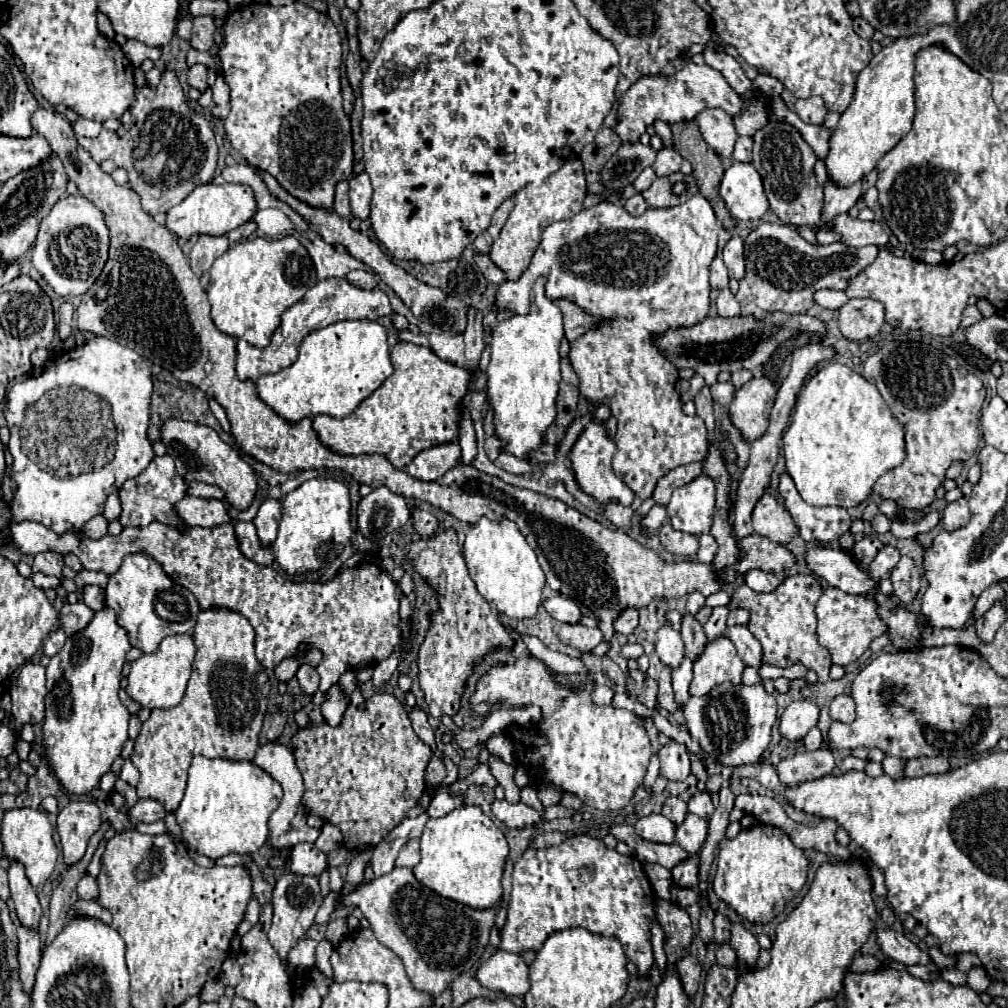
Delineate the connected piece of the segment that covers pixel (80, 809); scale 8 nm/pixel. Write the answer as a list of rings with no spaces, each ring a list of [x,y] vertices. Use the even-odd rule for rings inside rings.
[[[77,799],[65,805],[57,817],[57,833],[61,837],[61,847],[65,863],[77,863],[87,847],[89,837],[101,825],[101,811],[95,801]]]

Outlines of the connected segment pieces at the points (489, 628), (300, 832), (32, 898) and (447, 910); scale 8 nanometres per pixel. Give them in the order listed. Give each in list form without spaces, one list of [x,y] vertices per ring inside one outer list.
[[[455,529],[413,541],[413,545],[405,549],[405,557],[413,571],[417,571],[439,595],[439,609],[429,613],[431,629],[419,647],[419,683],[425,693],[429,715],[453,717],[461,707],[461,695],[467,679],[473,675],[473,665],[481,663],[481,659],[493,649],[513,649],[515,641],[501,625],[499,613],[495,609],[491,611],[491,605],[477,593],[459,551]]]
[[[267,743],[263,745],[253,761],[257,767],[261,767],[263,771],[267,771],[275,781],[281,783],[283,787],[283,801],[281,805],[273,811],[273,815],[269,817],[269,845],[275,849],[275,851],[283,851],[283,849],[289,849],[301,841],[309,841],[309,843],[315,843],[315,839],[319,837],[319,829],[311,829],[307,825],[307,814],[303,809],[302,797],[304,793],[304,783],[299,775],[299,769],[295,765],[295,759],[293,759],[293,753],[289,747],[283,747],[281,743]]]
[[[13,861],[9,867],[9,889],[11,889],[11,897],[15,901],[17,919],[21,921],[21,925],[27,929],[37,929],[39,919],[41,919],[41,905],[39,905],[35,889],[31,887],[29,879],[25,877],[23,865],[17,861]]]
[[[395,867],[391,873],[359,885],[353,893],[345,895],[341,903],[359,907],[379,943],[393,949],[403,959],[415,989],[429,991],[435,997],[451,985],[453,977],[469,971],[481,959],[499,909],[497,905],[479,911],[445,899],[421,885],[413,871],[403,867]]]

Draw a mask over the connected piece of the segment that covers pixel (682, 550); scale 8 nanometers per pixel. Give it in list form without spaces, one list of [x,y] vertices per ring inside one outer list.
[[[665,521],[659,529],[659,539],[665,545],[667,551],[683,555],[687,559],[693,559],[697,555],[699,549],[699,537],[691,535],[691,533],[683,533],[683,531],[675,531],[671,527],[669,521]]]

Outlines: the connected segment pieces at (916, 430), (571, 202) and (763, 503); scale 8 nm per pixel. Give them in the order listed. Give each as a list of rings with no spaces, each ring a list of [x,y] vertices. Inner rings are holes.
[[[887,341],[877,353],[867,357],[863,377],[879,389],[891,413],[903,425],[905,443],[907,443],[905,461],[899,467],[881,475],[873,491],[879,493],[883,499],[893,499],[901,509],[923,511],[933,503],[935,491],[945,481],[945,471],[951,467],[951,463],[955,461],[965,463],[975,453],[979,445],[979,415],[985,399],[985,387],[975,375],[965,373],[953,357],[945,355],[943,351],[931,345],[917,343],[917,341],[905,341],[905,343]]]
[[[581,159],[567,161],[559,171],[551,173],[545,181],[541,181],[535,187],[523,187],[515,195],[515,207],[507,219],[507,223],[501,229],[499,239],[493,242],[491,247],[491,261],[505,271],[509,281],[517,281],[523,271],[527,269],[537,245],[541,243],[541,233],[545,227],[549,227],[553,221],[571,219],[583,209],[583,199],[587,195],[587,181],[585,181],[585,169]]]
[[[765,493],[753,511],[753,529],[755,533],[775,541],[775,543],[789,543],[797,535],[797,527],[787,513],[787,509],[769,493]]]

